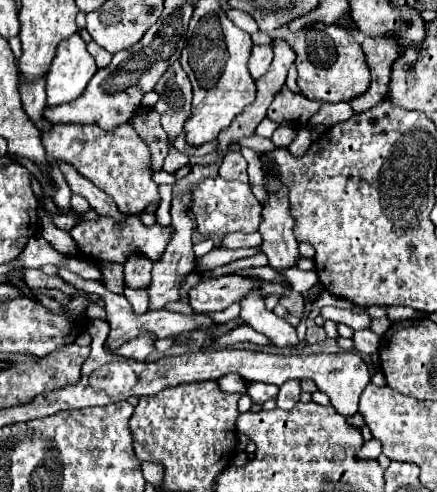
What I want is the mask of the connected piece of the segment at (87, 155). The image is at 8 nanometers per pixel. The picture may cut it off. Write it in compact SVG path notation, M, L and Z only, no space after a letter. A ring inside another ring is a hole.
M132 122L120 124L114 132L106 132L96 124L60 124L44 132L42 140L48 158L68 160L82 176L112 196L120 212L138 216L148 204L160 204L158 184L152 180L150 150L132 128Z

